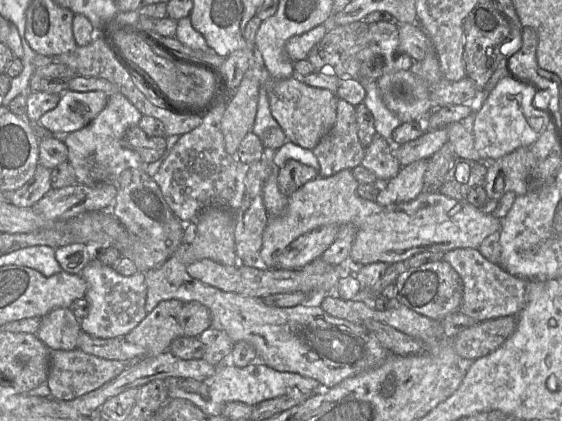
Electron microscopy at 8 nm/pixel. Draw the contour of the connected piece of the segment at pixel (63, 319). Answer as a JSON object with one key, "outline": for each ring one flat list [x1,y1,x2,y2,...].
{"outline":[[56,308,45,315,36,333,38,338,50,349,74,350,82,332,81,321,71,308]]}

